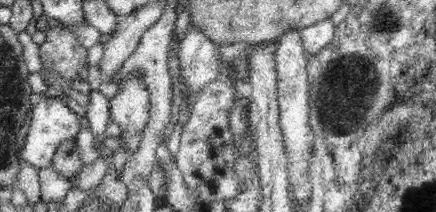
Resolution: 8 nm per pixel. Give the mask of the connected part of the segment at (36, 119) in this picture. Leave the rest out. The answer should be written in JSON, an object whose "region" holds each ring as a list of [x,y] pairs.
{"region":[[[42,97],[40,102],[31,109],[29,131],[22,150],[22,159],[32,163],[33,169],[38,171],[42,168],[52,167],[56,151],[64,143],[74,142],[77,139],[81,127],[81,118],[70,107],[60,102],[58,98]]]}

